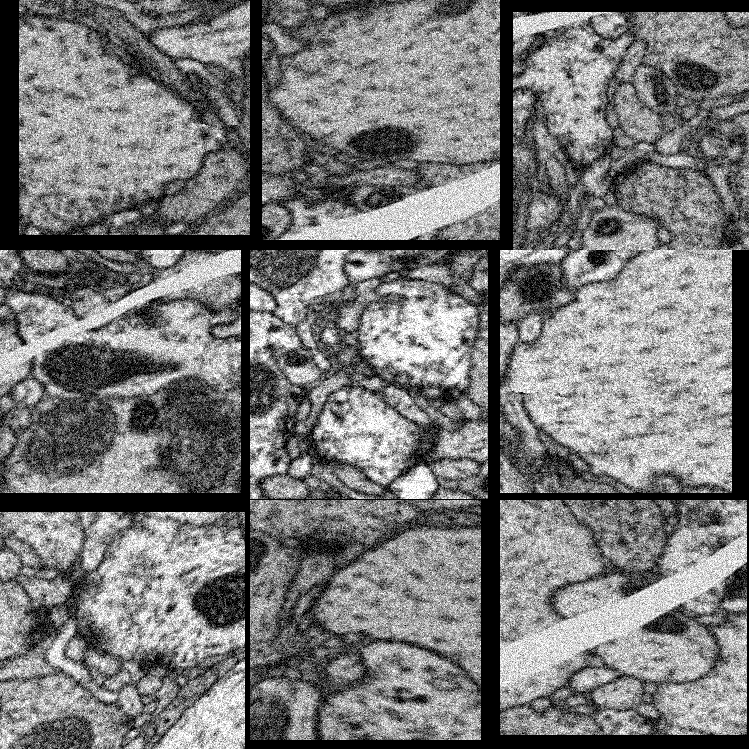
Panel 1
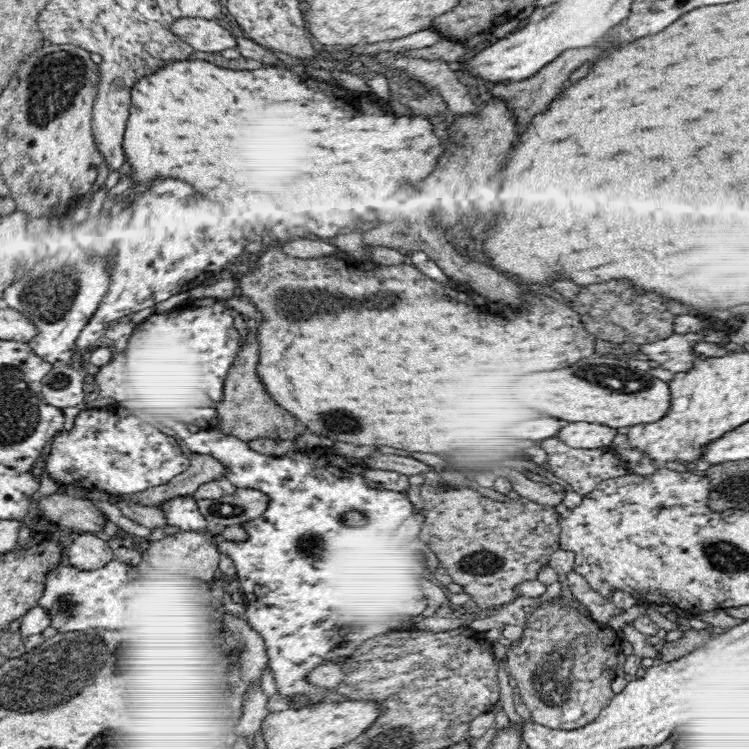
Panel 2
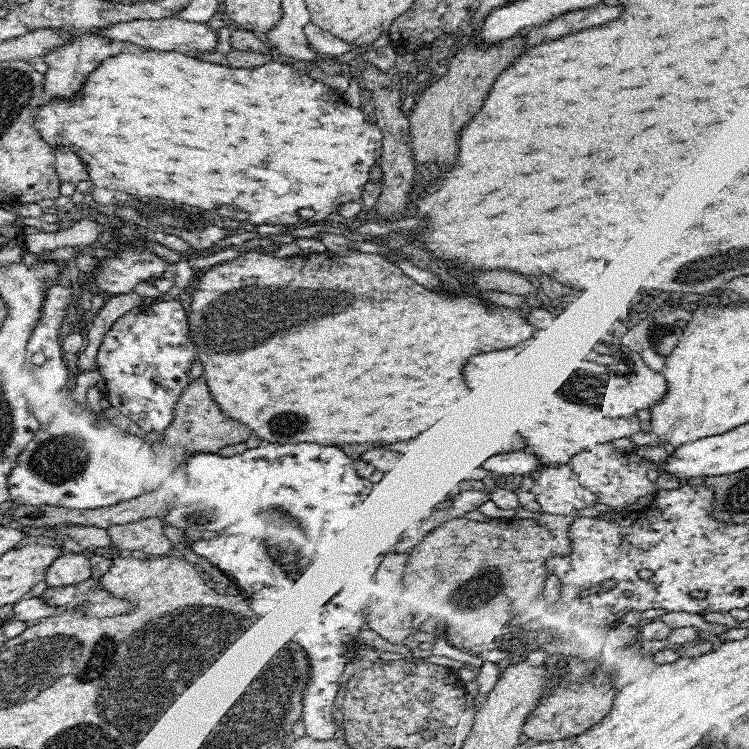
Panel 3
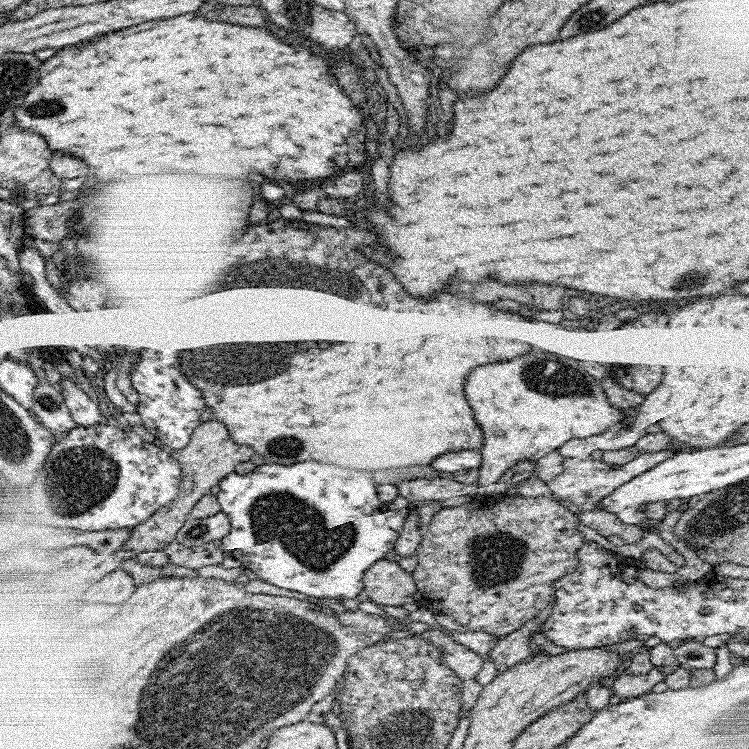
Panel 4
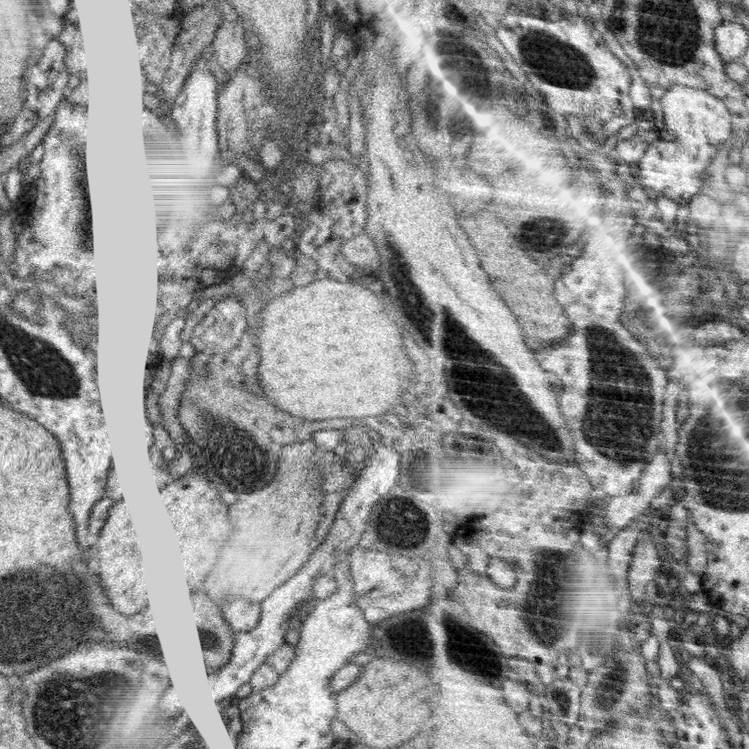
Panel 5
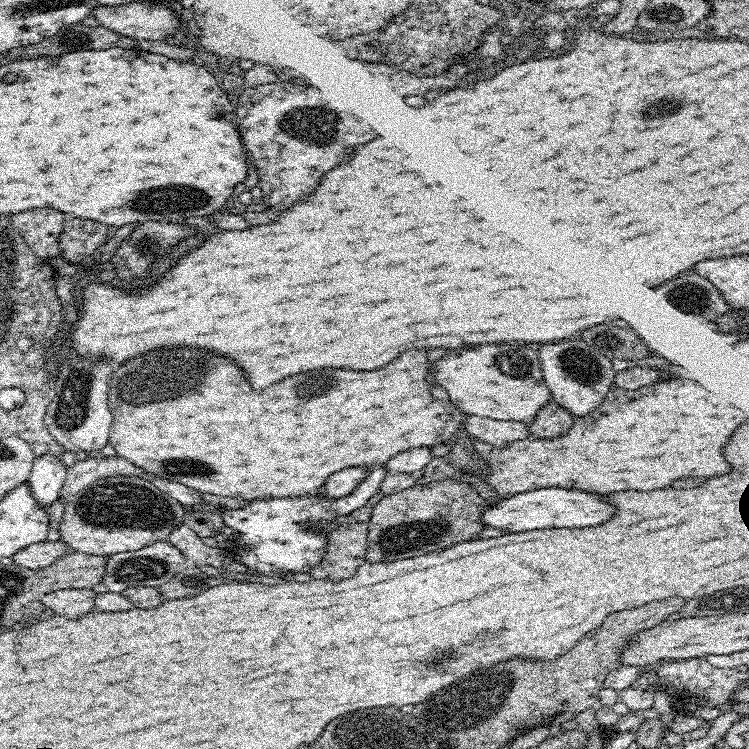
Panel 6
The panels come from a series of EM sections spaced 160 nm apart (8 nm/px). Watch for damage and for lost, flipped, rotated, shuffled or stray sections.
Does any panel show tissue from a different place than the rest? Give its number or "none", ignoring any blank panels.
5

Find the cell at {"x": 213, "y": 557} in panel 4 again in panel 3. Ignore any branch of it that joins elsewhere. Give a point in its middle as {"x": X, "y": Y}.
{"x": 147, "y": 535}

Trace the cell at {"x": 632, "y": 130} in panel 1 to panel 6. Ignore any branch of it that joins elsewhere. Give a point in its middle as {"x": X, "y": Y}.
{"x": 347, "y": 545}

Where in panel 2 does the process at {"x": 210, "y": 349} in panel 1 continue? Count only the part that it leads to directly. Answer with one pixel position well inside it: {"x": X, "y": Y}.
{"x": 116, "y": 598}

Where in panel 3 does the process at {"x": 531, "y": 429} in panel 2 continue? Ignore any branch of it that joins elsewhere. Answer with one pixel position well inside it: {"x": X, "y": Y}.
{"x": 520, "y": 465}

